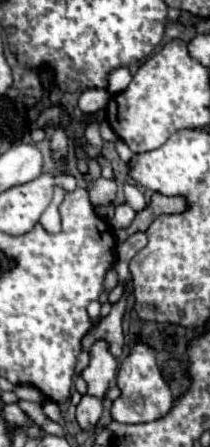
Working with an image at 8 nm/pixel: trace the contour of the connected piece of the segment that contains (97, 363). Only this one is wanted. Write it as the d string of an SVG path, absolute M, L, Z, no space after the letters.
M96 341L90 349L90 363L82 371L82 379L88 385L86 395L96 395L96 399L102 399L106 395L106 389L110 381L116 379L116 359L108 351L106 341Z

